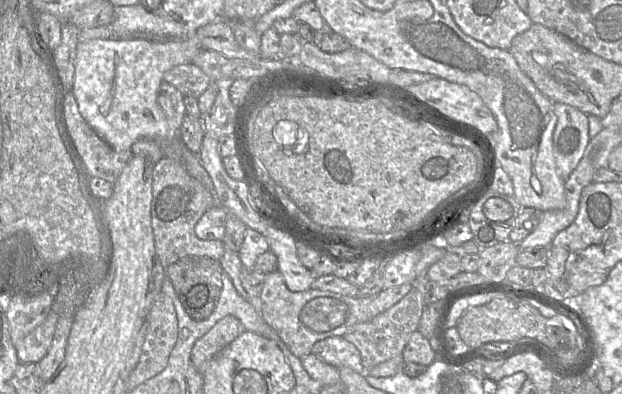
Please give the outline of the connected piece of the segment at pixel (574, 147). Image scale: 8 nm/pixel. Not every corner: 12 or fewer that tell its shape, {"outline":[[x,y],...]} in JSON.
{"outline":[[554,102],[553,155],[566,180],[590,141],[588,116]]}

